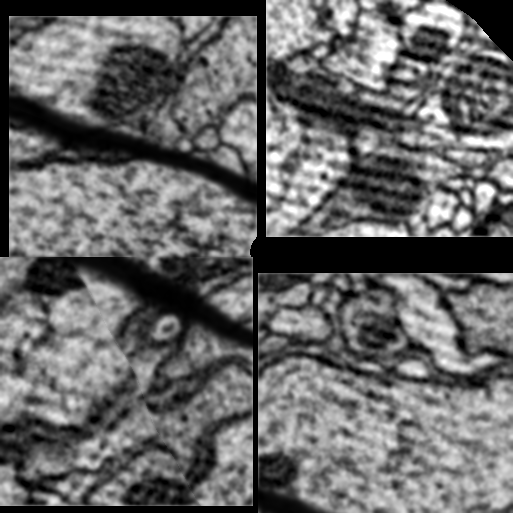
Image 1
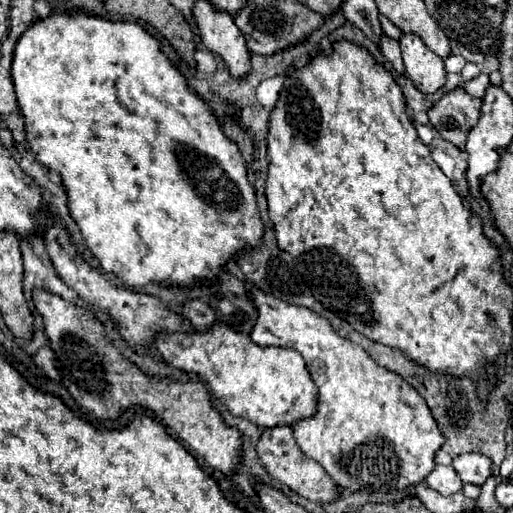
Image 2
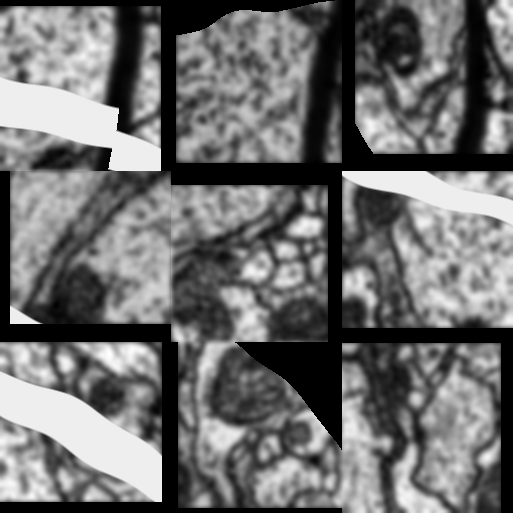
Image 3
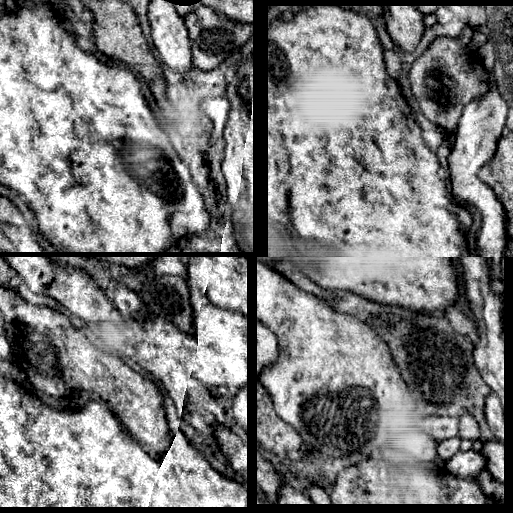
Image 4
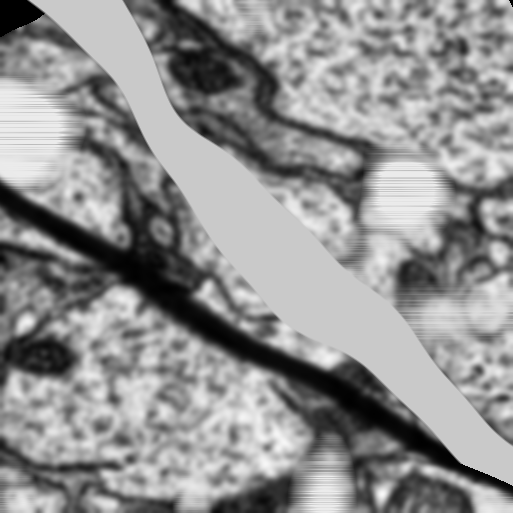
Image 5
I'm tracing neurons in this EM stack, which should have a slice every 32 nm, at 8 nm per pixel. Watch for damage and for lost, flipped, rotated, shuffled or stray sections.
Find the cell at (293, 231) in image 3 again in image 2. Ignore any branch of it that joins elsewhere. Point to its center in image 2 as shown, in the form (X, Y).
(506, 495)

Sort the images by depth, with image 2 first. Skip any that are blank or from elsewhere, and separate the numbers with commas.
2, 5, 1, 3, 4

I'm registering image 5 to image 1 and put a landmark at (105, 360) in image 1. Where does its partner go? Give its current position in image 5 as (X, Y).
(93, 204)

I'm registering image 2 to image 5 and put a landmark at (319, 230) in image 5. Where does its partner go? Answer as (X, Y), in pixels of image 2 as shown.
(274, 381)

